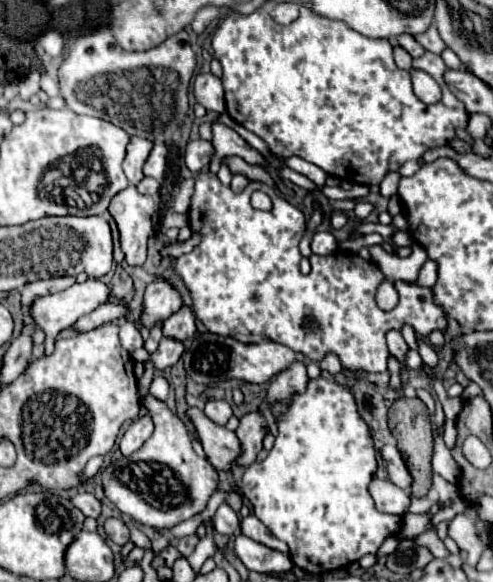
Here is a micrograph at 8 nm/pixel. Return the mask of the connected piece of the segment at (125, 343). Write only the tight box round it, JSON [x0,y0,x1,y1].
[119,321,143,353]

